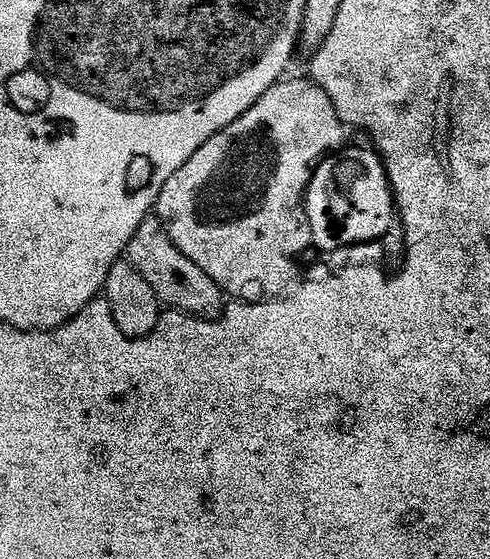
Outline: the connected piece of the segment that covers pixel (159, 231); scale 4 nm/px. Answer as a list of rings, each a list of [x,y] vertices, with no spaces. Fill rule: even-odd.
[[[149,217],[138,225],[138,233],[134,233],[128,251],[131,263],[142,277],[146,277],[150,289],[154,289],[165,308],[197,317],[208,317],[221,310],[226,299],[224,292],[209,275],[198,269],[198,265],[194,265],[194,261],[190,261],[190,257],[186,257],[186,253],[177,249],[174,241],[170,241],[159,217]]]

